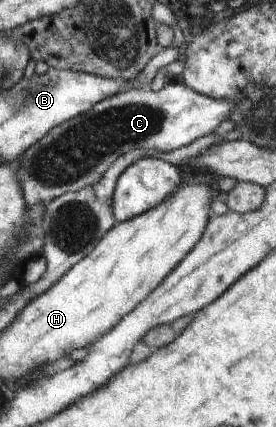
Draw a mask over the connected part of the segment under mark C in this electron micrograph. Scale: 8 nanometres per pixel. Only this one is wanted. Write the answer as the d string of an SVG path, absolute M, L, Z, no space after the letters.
M165 84L159 91L129 89L96 103L73 117L25 150L17 167L17 181L26 206L53 201L67 192L79 191L101 181L113 163L131 149L170 152L213 133L229 119L235 103L213 99L189 89L185 84Z

